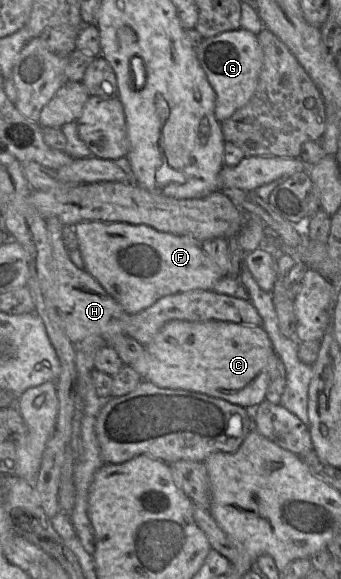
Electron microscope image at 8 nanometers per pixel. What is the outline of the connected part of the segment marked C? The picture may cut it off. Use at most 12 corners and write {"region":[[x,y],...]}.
{"region":[[171,320],[130,366],[161,388],[266,401],[262,326]]}

